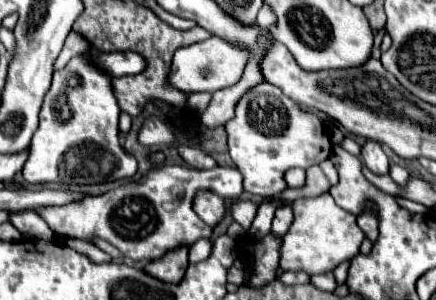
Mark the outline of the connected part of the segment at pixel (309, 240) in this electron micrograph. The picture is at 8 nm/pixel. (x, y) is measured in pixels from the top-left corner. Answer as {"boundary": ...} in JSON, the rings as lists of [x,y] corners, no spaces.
{"boundary":[[[329,192],[325,194],[319,194],[315,198],[297,198],[291,202],[291,208],[293,208],[293,224],[289,228],[289,232],[285,236],[281,236],[281,248],[279,248],[279,268],[283,272],[307,272],[309,276],[315,276],[315,274],[325,274],[325,272],[333,272],[341,262],[345,260],[351,260],[353,256],[359,254],[359,248],[361,248],[361,242],[365,238],[363,230],[355,224],[355,216],[339,206],[335,206],[335,200],[331,198]]]}

